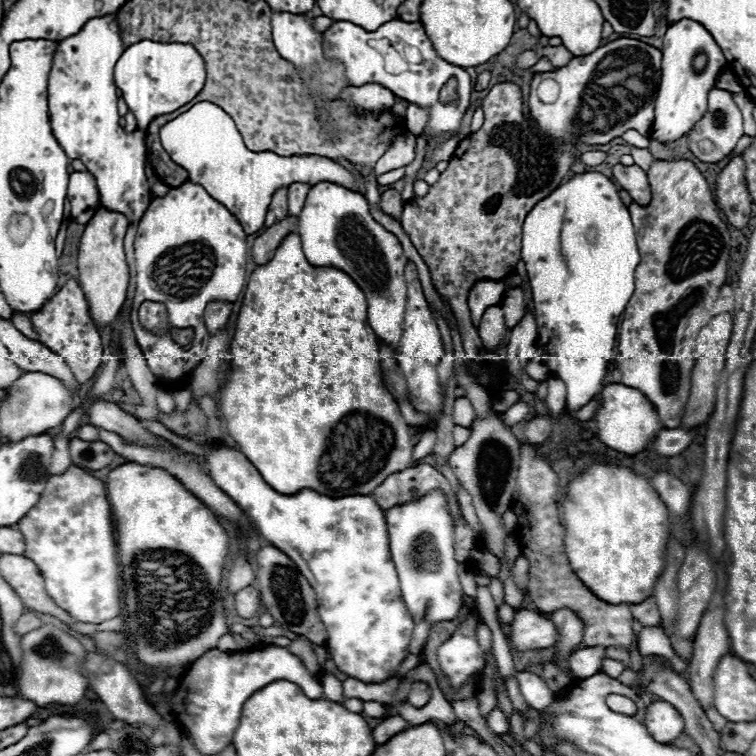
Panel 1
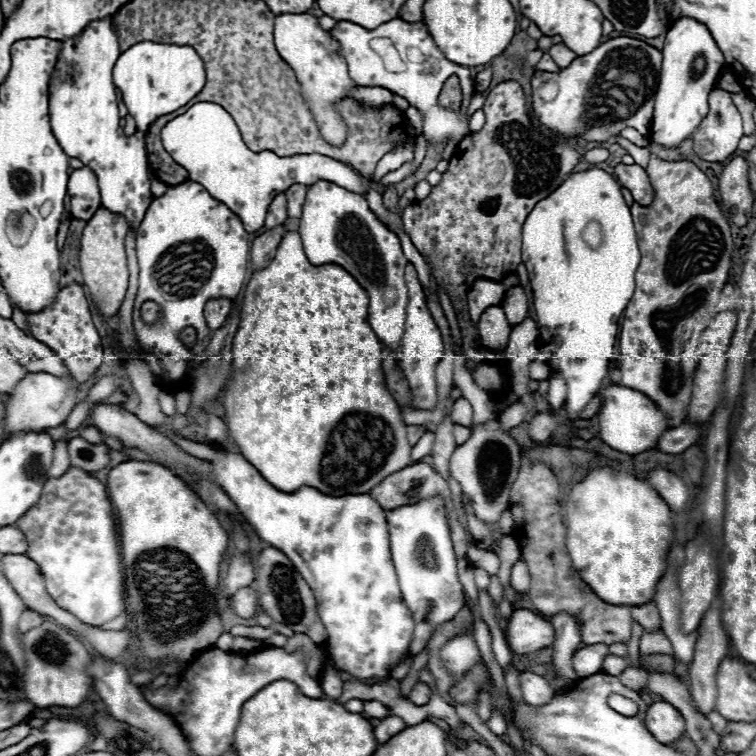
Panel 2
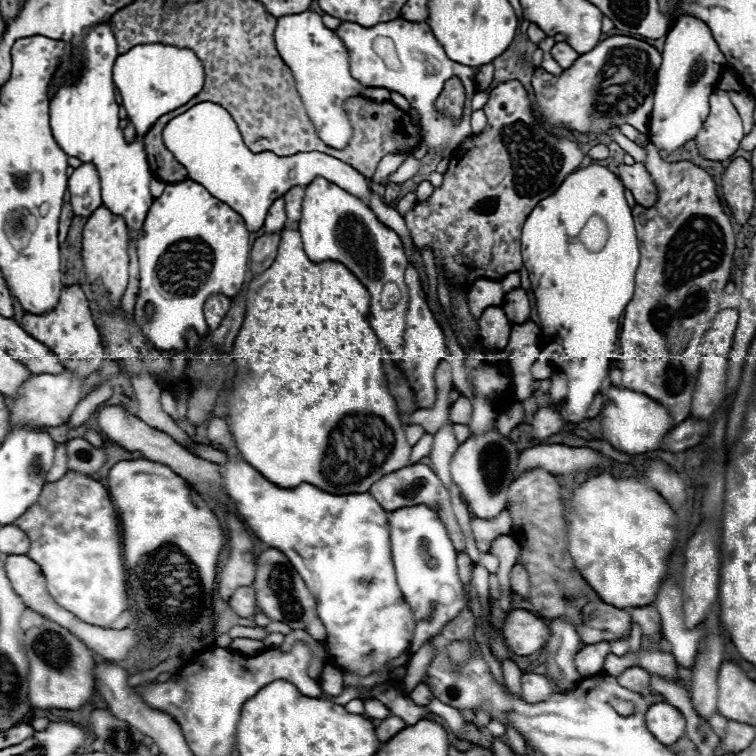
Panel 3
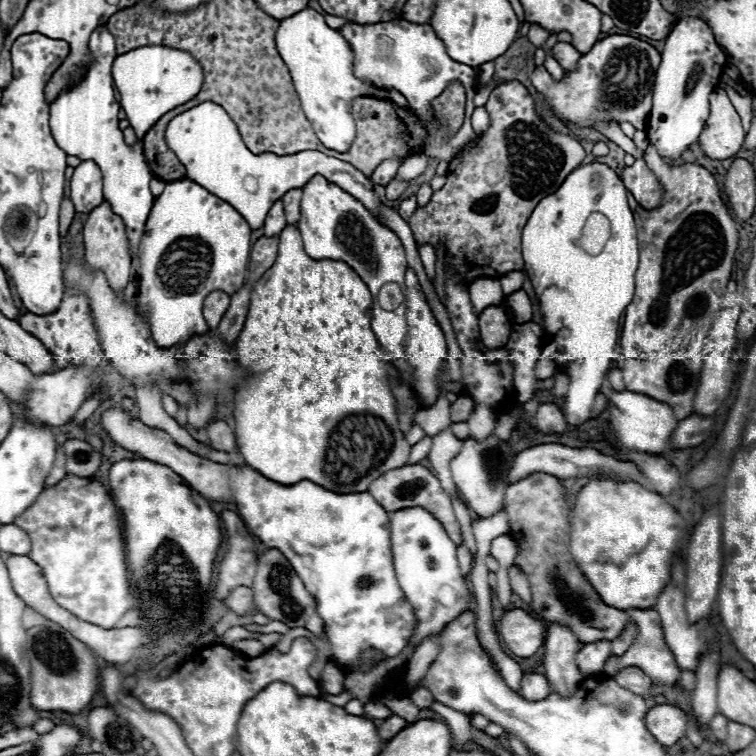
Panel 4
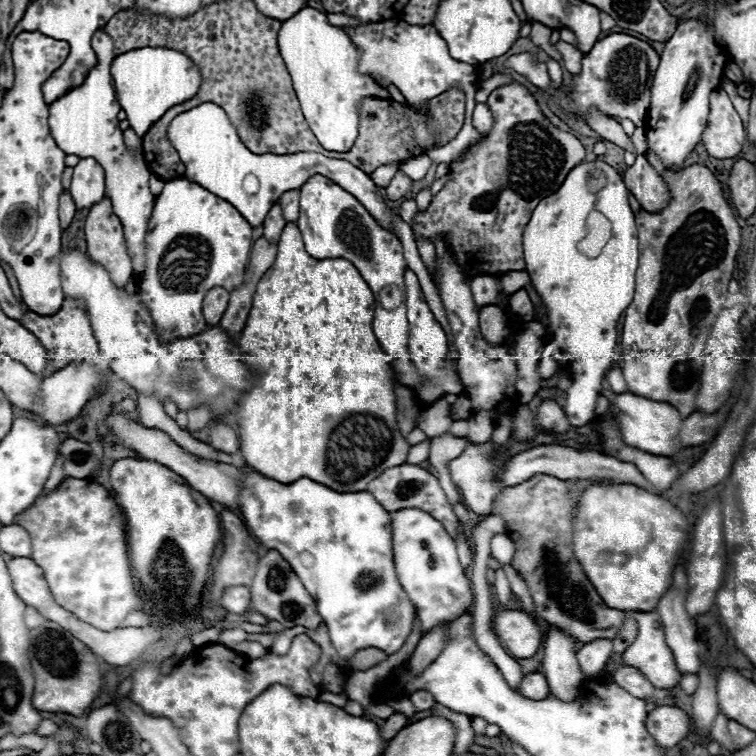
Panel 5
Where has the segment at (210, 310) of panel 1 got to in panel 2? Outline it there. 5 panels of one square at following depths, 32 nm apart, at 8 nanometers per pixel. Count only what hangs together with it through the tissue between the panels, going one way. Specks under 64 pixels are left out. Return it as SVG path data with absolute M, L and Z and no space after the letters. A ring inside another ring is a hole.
M212 298L206 302L204 306L204 316L206 316L206 324L210 330L216 330L224 324L228 312L232 308L232 300L228 298Z

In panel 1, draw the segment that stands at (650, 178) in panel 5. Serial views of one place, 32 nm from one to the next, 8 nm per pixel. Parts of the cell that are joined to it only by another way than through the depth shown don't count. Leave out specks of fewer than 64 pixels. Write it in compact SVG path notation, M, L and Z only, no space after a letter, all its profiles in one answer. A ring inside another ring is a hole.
M616 164L612 168L612 180L630 192L632 200L640 206L648 206L650 200L652 200L652 192L650 192L650 184L648 184L648 178L646 178L646 172L632 164L632 166L622 166L622 164Z

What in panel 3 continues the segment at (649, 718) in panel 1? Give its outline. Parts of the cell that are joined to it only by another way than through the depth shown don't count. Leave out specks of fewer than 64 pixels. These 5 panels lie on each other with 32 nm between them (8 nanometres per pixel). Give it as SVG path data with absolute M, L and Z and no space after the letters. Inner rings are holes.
M666 702L650 706L650 710L646 712L646 726L664 746L672 746L686 732L686 720L682 712Z

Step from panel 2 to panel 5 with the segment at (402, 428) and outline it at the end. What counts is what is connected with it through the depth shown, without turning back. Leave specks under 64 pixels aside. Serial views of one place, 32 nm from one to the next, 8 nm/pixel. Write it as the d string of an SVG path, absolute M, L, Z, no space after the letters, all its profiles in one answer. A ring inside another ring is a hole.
M288 222L284 226L282 238L278 242L276 260L256 286L252 310L250 310L248 322L246 322L242 336L240 336L240 350L244 350L244 354L246 354L244 362L248 362L256 370L256 386L252 386L252 390L248 390L248 394L244 394L244 398L240 398L240 410L236 410L240 450L242 450L248 466L256 468L260 474L264 474L272 480L278 480L282 484L294 482L302 476L304 478L308 476L310 480L326 484L328 488L338 490L338 492L360 492L360 490L366 490L366 484L372 478L380 476L386 468L400 466L406 462L410 444L402 438L402 434L398 430L394 374L390 368L390 358L380 348L380 344L374 336L374 330L372 330L372 320L374 320L374 310L376 310L376 306L372 306L372 304L374 304L374 294L350 260L346 260L346 258L326 258L326 260L312 258L304 250L304 242L302 242L298 226L294 222Z

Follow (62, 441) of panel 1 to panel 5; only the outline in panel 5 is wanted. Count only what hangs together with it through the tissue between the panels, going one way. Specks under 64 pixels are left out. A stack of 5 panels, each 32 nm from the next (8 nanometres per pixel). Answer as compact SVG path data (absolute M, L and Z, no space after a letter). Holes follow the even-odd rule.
M58 456L58 460L56 460L56 464L54 464L54 468L52 468L52 474L50 474L50 478L48 478L48 482L46 482L46 488L44 488L44 496L48 494L48 492L52 492L62 480L64 480L64 472L62 472L62 458Z

